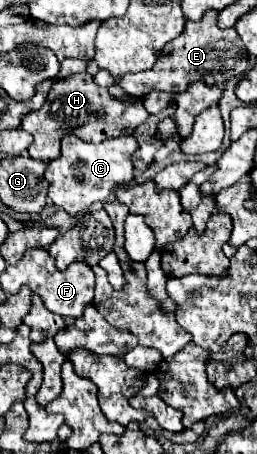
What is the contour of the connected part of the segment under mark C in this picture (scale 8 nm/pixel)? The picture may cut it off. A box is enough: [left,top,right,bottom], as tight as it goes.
[45,135,139,217]

